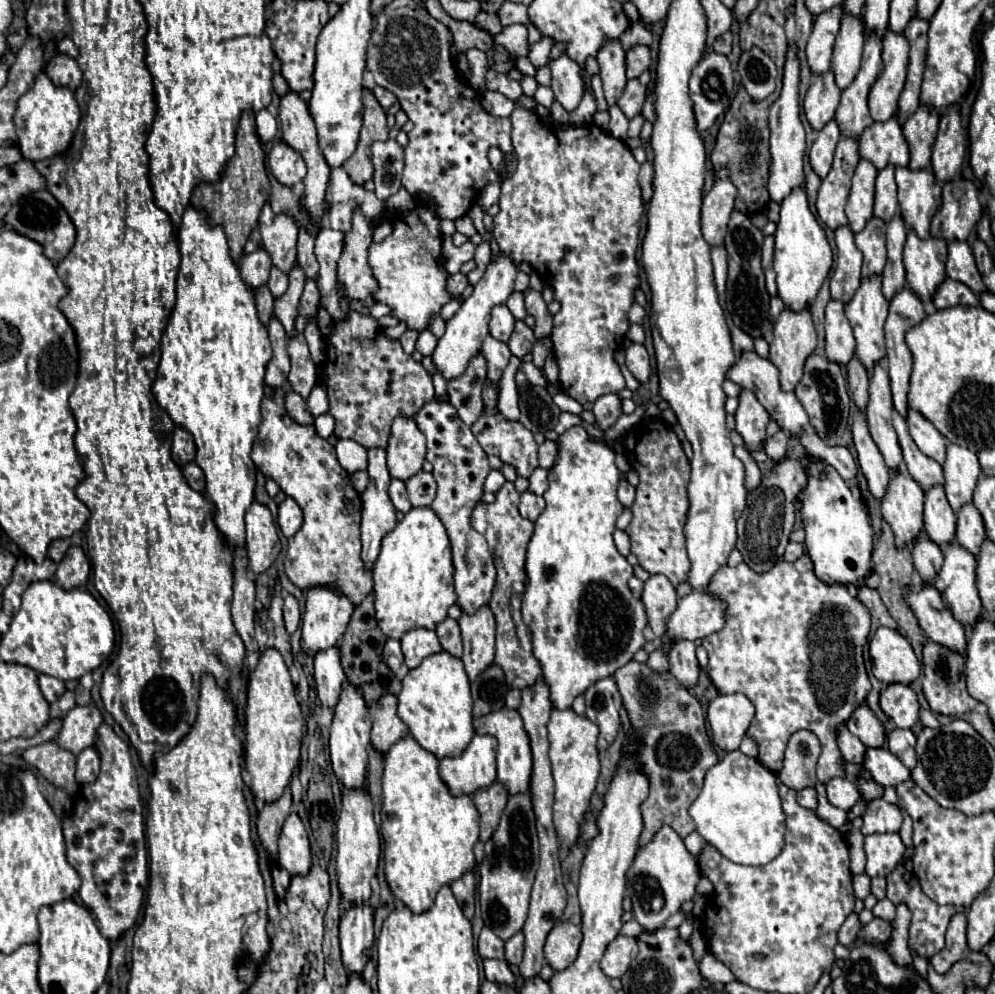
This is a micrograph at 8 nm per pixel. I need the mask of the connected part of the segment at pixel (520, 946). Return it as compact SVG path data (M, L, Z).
M518 933L506 941L504 959L514 959L514 965L518 965L522 961L522 953L524 953L524 935Z

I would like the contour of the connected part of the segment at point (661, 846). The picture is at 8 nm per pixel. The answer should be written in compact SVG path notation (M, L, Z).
M662 827L662 831L658 831L658 835L646 847L638 849L634 863L626 873L626 893L634 905L634 919L646 933L662 929L666 919L678 913L684 901L690 901L694 897L698 881L698 861L690 855L684 841L672 827Z

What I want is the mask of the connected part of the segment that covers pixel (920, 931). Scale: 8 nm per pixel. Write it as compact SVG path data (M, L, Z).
M896 867L890 875L888 875L888 899L898 905L898 903L906 903L912 911L912 923L910 923L910 949L920 953L922 957L932 957L934 953L938 953L944 947L944 933L948 927L948 921L952 919L954 913L958 911L966 911L964 907L954 907L954 905L938 905L936 901L932 901L930 897L924 895L924 891L918 887L916 877L912 877L910 883L904 881L904 867Z

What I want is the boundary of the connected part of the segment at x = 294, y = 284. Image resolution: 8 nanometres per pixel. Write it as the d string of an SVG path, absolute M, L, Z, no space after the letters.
M298 263L288 273L288 279L290 279L290 283L288 283L286 293L274 299L274 315L284 325L286 333L294 335L294 315L298 315L298 303L302 297L304 281L306 281L306 275Z

